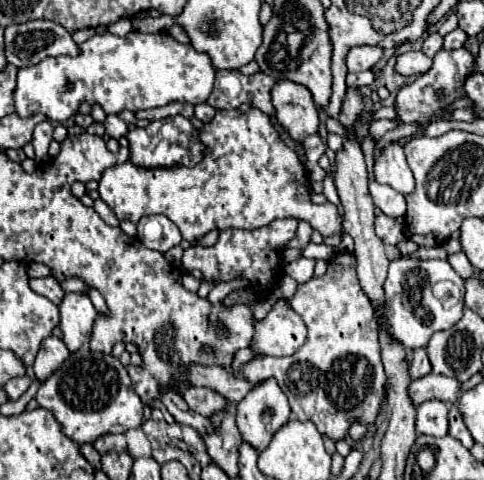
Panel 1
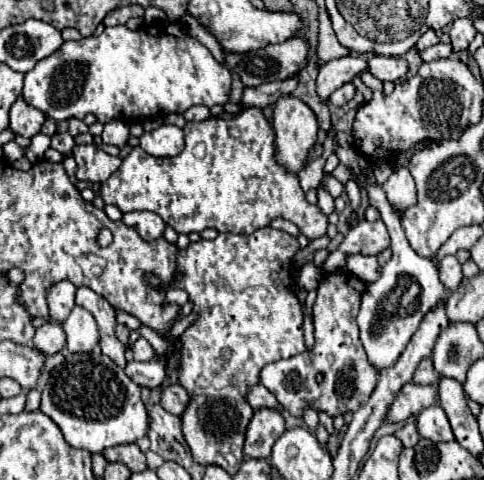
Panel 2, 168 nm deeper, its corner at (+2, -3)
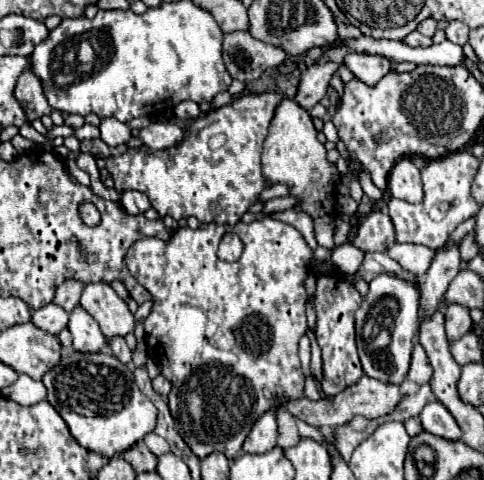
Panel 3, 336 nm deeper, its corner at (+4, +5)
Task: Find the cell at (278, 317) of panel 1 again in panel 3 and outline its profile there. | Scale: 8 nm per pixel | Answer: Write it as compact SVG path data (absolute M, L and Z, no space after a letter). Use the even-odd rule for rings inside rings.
M264 216L260 220L252 220L250 224L238 222L234 226L228 224L218 224L218 222L208 222L208 224L200 224L196 230L184 226L178 228L176 232L172 232L170 240L158 240L158 238L142 238L138 242L132 244L132 248L126 254L126 264L128 270L132 272L132 276L144 284L144 288L154 296L154 306L148 314L148 318L144 320L144 332L146 332L146 346L148 350L152 350L152 356L162 364L162 374L170 380L172 390L168 394L168 406L172 412L172 418L176 422L176 430L182 436L182 440L190 446L190 450L198 456L198 458L206 458L212 452L224 452L230 460L234 460L244 444L244 438L248 436L250 428L254 426L254 422L268 410L276 410L276 402L274 400L266 400L264 396L264 388L270 388L272 392L278 392L280 400L300 400L304 398L304 374L300 368L300 358L298 358L298 340L300 336L306 332L306 288L304 288L304 280L308 276L308 264L312 260L312 248L306 244L304 236L290 224L284 224L280 220L274 220L270 216ZM226 232L236 232L242 242L244 242L244 252L236 262L224 262L216 256L218 252L218 244L220 238Z

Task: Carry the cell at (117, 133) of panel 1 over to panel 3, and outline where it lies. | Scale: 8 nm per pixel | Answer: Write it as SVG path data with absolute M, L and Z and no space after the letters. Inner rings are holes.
M104 118L100 124L100 138L110 146L120 146L126 144L130 140L130 128L124 122L112 120L112 118Z

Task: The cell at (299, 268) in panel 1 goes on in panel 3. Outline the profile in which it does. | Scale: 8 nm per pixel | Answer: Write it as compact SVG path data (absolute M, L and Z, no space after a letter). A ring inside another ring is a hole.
M374 210L362 218L356 238L352 240L364 252L386 252L396 242L394 224L382 210Z

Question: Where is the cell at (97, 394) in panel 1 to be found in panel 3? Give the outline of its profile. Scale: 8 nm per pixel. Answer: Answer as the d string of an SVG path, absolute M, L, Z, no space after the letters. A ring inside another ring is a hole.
M64 352L60 364L48 372L48 376L42 378L42 382L48 388L48 402L58 410L58 414L68 424L72 436L80 446L84 446L90 452L102 454L106 458L118 456L138 444L146 434L150 434L156 426L156 406L140 392L140 388L134 382L132 370L116 360L116 356L108 352L96 352L96 354L82 354L82 352Z

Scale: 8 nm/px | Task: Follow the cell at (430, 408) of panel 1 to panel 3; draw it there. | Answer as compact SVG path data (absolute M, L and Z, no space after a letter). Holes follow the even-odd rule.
M440 402L426 404L420 414L420 420L422 420L424 430L434 436L440 436L444 440L460 440L462 438L460 426L456 424L452 414Z

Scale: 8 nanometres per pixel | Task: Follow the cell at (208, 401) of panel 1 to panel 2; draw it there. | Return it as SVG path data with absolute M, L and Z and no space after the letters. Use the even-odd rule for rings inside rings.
M180 384L166 386L162 392L162 398L160 398L162 408L166 408L170 414L176 414L176 416L182 416L188 402L190 402L190 394Z

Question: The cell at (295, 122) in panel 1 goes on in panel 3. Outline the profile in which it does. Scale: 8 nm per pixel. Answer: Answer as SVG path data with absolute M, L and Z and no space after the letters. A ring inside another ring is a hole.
M284 98L276 108L262 150L262 174L266 184L288 186L290 196L300 200L296 204L296 210L302 210L312 218L320 218L324 214L338 216L336 188L338 184L342 184L344 176L338 172L336 164L328 160L324 144L316 138L316 128L312 124L310 114L304 108L300 108L294 100Z

